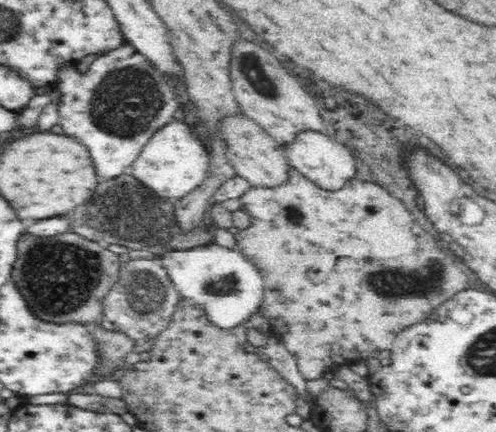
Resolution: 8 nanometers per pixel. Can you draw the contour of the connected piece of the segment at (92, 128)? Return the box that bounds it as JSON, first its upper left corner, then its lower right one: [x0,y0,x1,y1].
[55,45,179,179]

